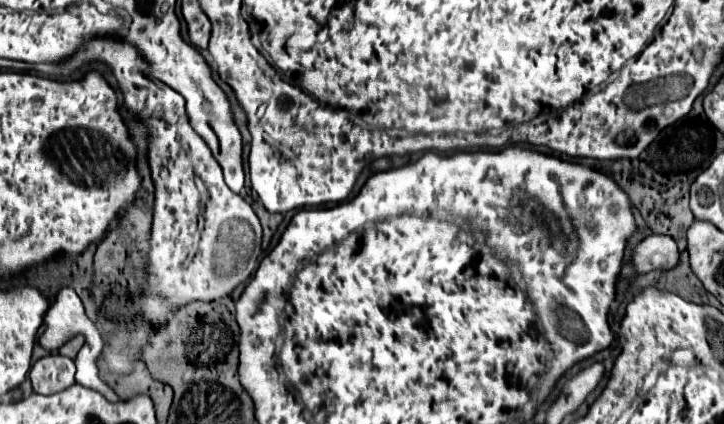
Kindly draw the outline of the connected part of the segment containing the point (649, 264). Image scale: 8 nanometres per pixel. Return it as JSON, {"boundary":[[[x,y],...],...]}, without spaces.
{"boundary":[[[653,234],[637,244],[633,252],[633,266],[639,274],[651,270],[669,270],[679,264],[679,248],[671,236]]]}

